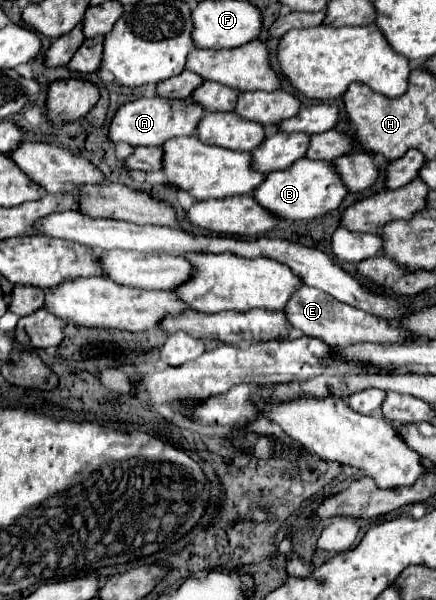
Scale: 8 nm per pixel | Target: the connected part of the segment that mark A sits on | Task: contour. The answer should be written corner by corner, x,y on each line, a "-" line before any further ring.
161,96
139,98
119,106
111,124
109,124
109,140
131,146
161,146
169,138
191,136
195,132
195,124
201,120
203,110
193,100
167,100

